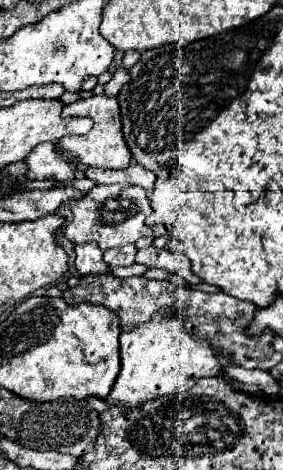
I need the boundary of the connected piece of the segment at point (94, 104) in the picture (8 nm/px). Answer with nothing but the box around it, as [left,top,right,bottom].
[58,95,132,169]

